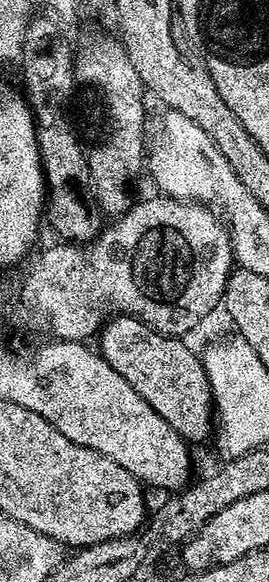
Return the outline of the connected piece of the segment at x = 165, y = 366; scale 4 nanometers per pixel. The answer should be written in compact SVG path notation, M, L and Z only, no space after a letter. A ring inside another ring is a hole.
M121 313L109 318L112 319L109 322L107 319L99 331L100 346L98 345L98 353L106 360L106 364L110 364L110 368L114 368L114 372L118 372L118 376L122 376L122 380L126 380L126 384L130 384L130 388L134 388L134 392L138 392L138 396L142 396L142 400L146 400L185 441L195 444L207 437L209 439L214 432L214 403L212 386L204 371L201 355L197 351L195 354L184 343L187 341L183 337L162 335L140 318Z

